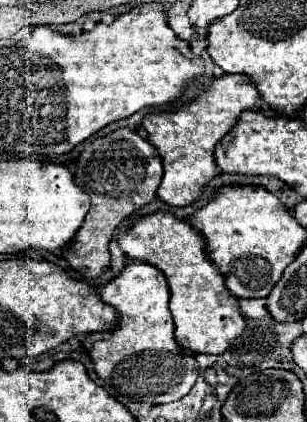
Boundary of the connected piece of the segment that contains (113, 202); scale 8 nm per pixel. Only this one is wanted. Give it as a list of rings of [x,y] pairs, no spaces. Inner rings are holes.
[[[117,129],[107,137],[95,137],[85,145],[75,163],[75,181],[89,193],[91,209],[85,215],[85,221],[79,227],[77,235],[73,237],[73,243],[69,243],[69,247],[65,247],[63,251],[65,261],[79,275],[97,277],[109,269],[109,243],[115,229],[121,225],[121,221],[129,219],[143,205],[155,199],[161,177],[163,167],[157,149],[137,131]]]

